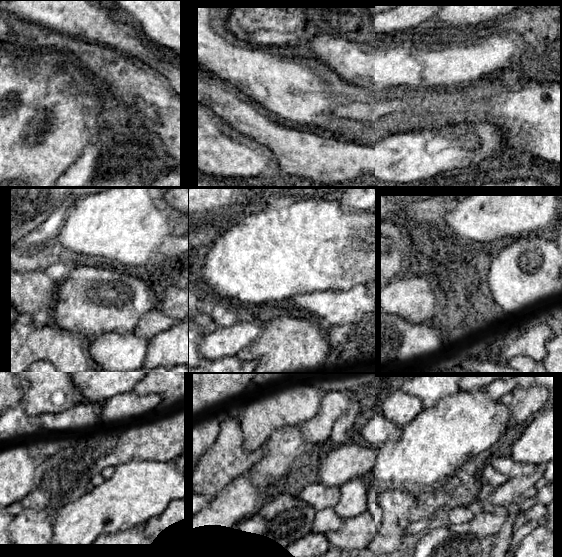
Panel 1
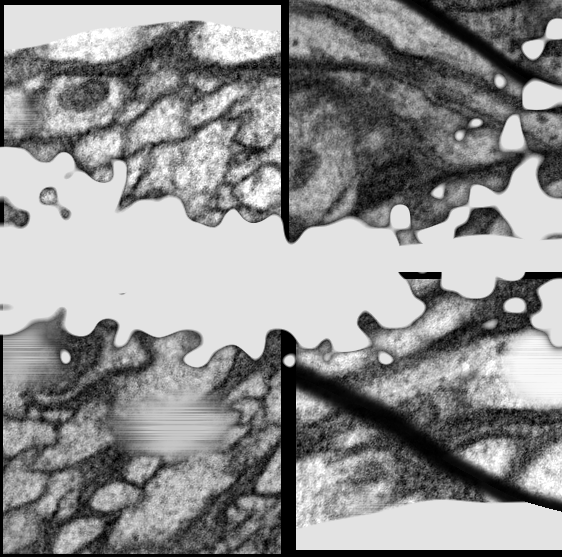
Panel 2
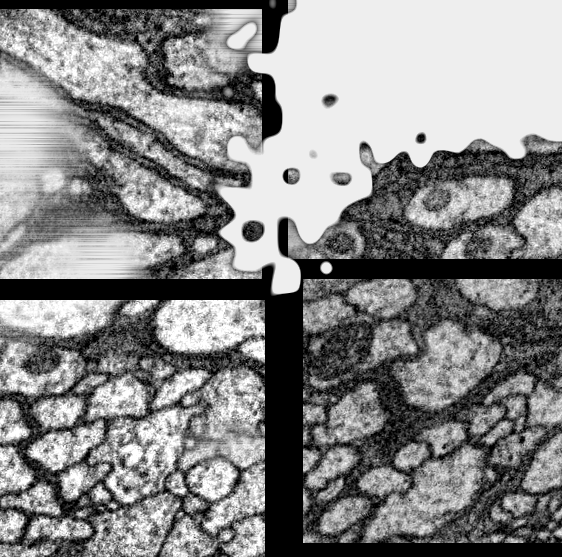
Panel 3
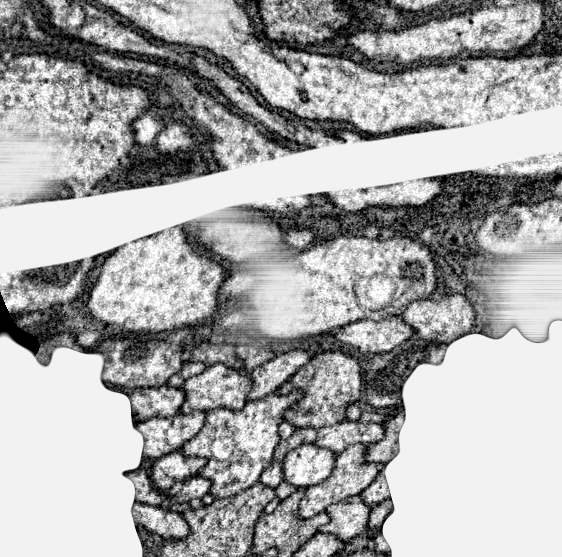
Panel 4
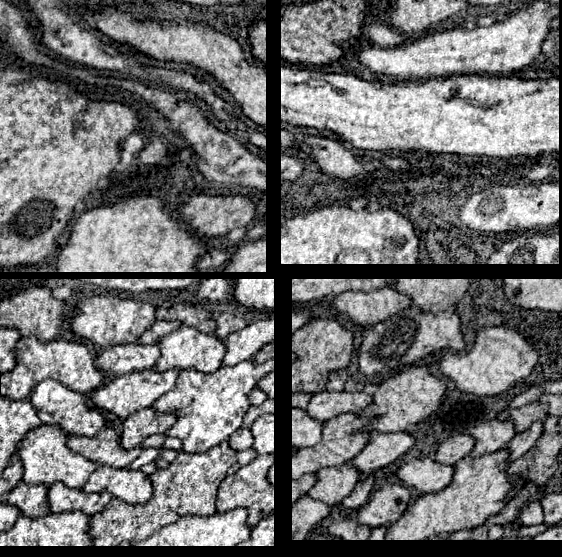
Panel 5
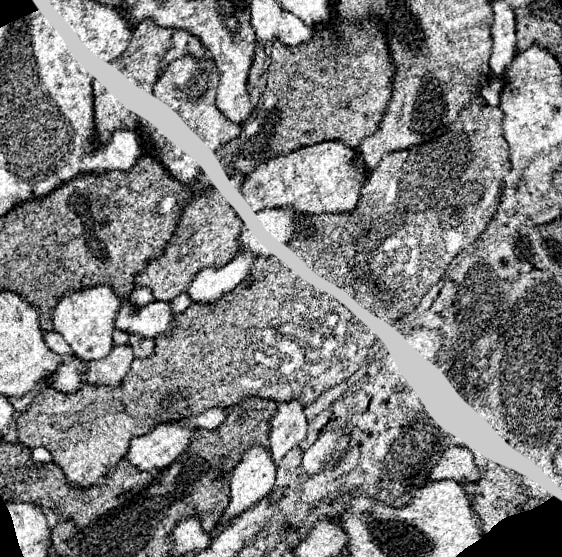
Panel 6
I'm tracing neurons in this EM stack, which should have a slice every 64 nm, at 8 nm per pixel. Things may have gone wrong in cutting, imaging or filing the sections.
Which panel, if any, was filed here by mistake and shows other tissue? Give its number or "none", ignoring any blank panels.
6

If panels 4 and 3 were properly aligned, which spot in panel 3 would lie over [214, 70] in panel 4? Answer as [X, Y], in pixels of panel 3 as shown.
[130, 120]

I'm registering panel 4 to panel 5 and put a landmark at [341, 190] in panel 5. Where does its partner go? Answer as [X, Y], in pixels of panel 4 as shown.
[362, 217]

